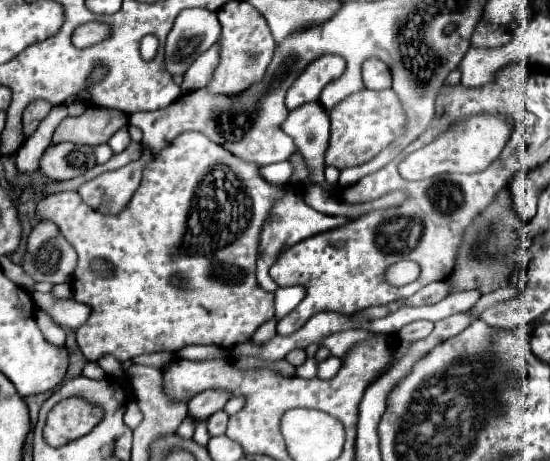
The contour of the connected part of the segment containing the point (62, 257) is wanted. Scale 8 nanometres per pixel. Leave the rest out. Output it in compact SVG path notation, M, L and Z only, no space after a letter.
M38 221L28 239L24 271L34 281L66 283L76 267L76 251L50 221Z

